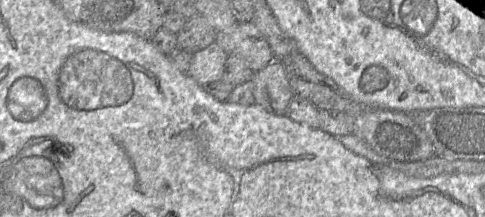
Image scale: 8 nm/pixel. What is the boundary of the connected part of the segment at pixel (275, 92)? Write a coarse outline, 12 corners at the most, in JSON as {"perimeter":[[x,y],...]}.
{"perimeter":[[275,59],[254,73],[255,103],[286,115],[295,96]]}

